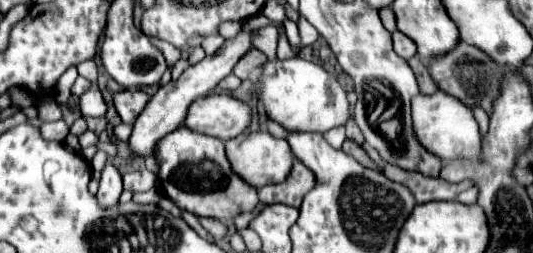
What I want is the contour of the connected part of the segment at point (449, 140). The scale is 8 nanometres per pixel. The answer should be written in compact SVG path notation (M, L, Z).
M437 91L433 95L415 95L411 101L413 107L413 129L417 133L419 143L441 157L443 161L459 159L459 157L475 157L479 153L479 141L481 141L481 131L479 125L467 105L463 101L455 99L449 93Z

